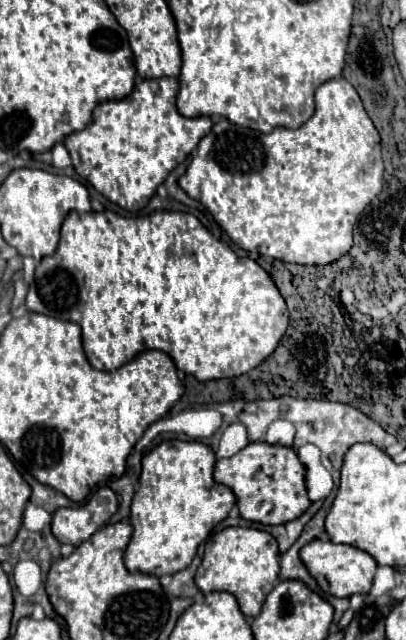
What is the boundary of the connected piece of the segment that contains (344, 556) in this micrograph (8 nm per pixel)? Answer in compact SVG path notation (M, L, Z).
M315 539L315 541L307 543L299 555L301 555L301 561L305 563L307 571L317 581L317 585L323 593L333 595L333 597L349 597L353 593L367 595L371 591L377 563L369 553L355 549L351 545L335 545L331 541Z

